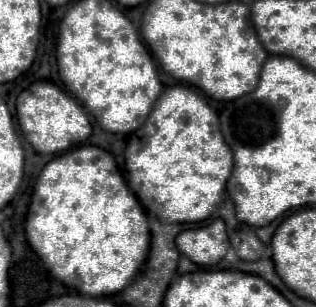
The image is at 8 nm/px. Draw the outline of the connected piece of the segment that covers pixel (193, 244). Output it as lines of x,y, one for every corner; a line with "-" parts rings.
213,220
207,226
185,230
175,238
175,244
195,264
203,264
203,266
217,264
229,248
225,222

